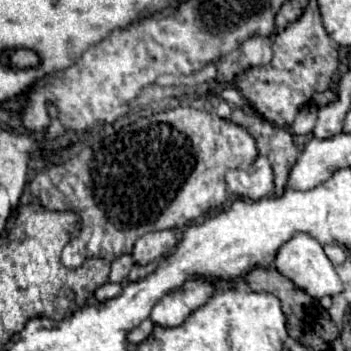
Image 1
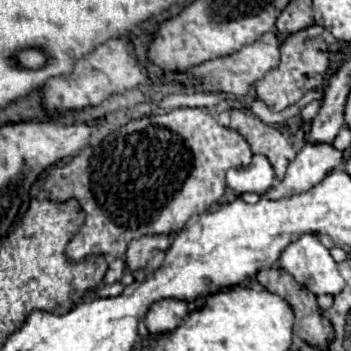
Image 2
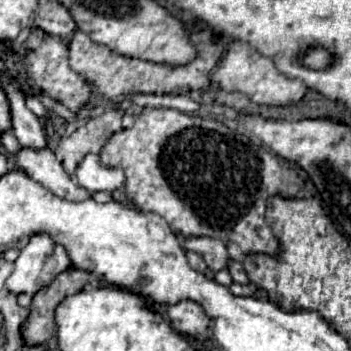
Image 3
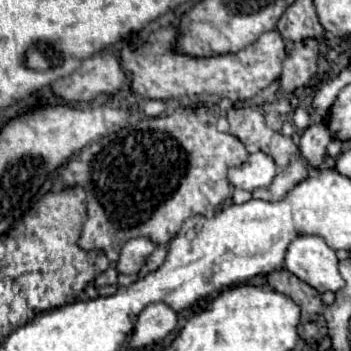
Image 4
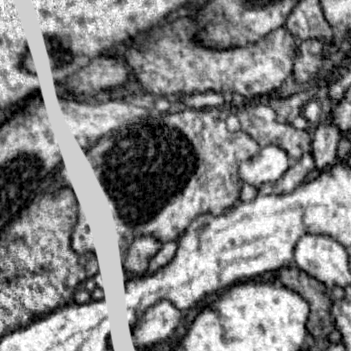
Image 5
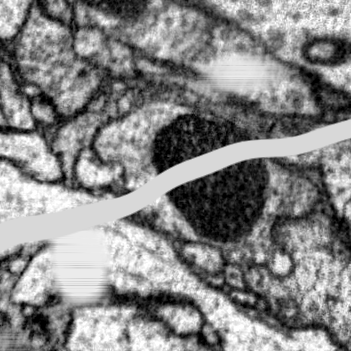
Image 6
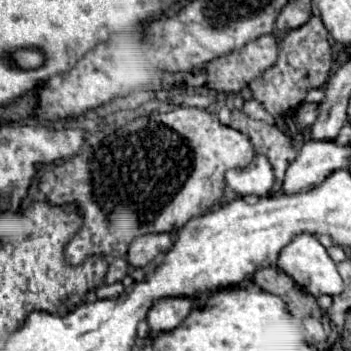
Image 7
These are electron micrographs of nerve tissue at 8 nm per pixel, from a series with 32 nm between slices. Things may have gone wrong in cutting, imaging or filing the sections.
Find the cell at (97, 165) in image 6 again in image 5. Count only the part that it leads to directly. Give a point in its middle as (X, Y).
(270, 164)

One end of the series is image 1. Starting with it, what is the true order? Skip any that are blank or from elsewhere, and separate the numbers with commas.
1, 6, 7, 2, 3, 4, 5

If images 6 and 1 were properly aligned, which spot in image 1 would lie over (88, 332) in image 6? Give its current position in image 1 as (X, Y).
(266, 320)

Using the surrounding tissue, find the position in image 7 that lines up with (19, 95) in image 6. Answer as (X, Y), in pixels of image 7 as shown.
(329, 101)

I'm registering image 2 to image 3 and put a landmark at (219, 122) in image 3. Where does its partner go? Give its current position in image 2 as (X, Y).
(131, 122)

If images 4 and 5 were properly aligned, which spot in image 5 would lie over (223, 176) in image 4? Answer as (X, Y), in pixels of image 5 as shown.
(232, 172)

